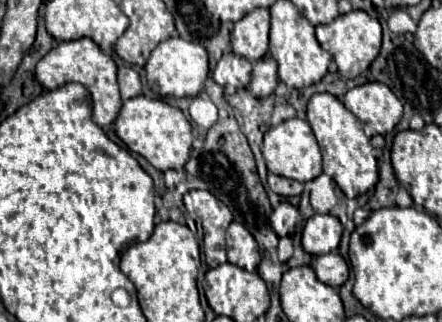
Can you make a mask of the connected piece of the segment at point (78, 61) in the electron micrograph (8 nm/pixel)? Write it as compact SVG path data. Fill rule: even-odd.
M82 37L76 41L64 41L58 47L50 49L36 65L36 77L44 89L56 89L70 81L82 83L92 93L94 123L100 127L106 127L116 121L118 111L122 107L122 99L118 93L118 83L116 83L116 63L92 39Z

